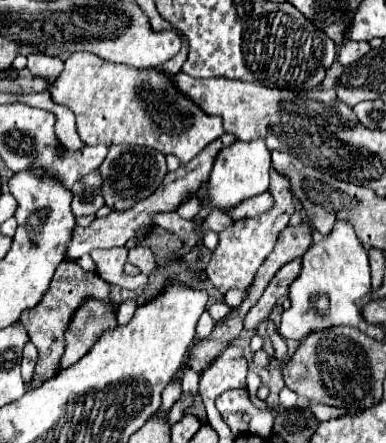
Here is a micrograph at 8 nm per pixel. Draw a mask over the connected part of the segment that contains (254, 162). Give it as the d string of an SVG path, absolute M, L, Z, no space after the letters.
M261 137L259 141L249 143L235 141L233 145L221 149L219 155L215 157L215 165L211 169L209 179L209 197L213 209L231 209L243 199L265 193L269 187L269 169L271 169L271 153Z

